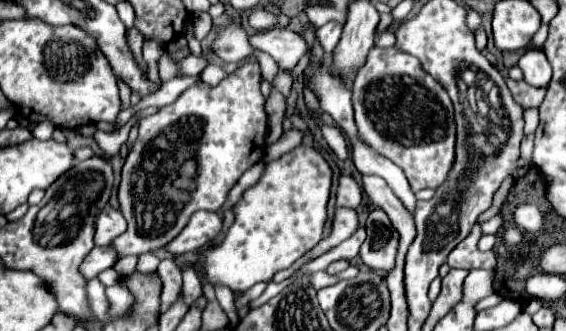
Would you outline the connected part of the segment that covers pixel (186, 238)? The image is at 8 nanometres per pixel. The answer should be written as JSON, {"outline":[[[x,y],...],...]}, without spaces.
{"outline":[[[197,211],[185,229],[169,243],[163,247],[163,251],[171,255],[183,255],[189,251],[197,251],[205,245],[209,245],[217,233],[221,231],[221,215],[211,213],[211,211]]]}

